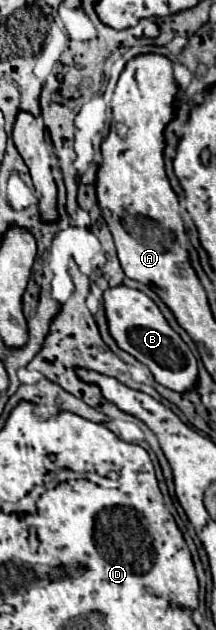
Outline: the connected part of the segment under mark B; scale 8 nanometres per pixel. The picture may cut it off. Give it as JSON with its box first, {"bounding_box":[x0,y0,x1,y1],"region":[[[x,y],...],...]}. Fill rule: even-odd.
{"bounding_box":[104,287,198,391],"region":[[[112,287],[104,291],[104,313],[108,321],[108,331],[116,345],[144,363],[154,379],[172,389],[172,391],[188,391],[196,385],[198,367],[196,357],[188,349],[188,345],[180,339],[180,335],[166,323],[158,305],[138,289],[130,287]]]}

